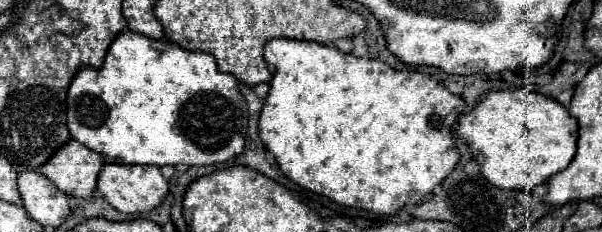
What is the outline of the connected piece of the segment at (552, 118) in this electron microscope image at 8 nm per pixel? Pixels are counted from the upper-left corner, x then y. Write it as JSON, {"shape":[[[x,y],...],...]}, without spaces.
{"shape":[[[514,90],[514,92],[490,92],[482,102],[476,104],[472,112],[462,116],[458,124],[458,136],[470,146],[474,160],[480,164],[484,178],[500,186],[502,190],[534,190],[538,184],[550,180],[550,176],[562,172],[576,154],[576,140],[578,140],[578,122],[570,116],[570,112],[558,104],[554,98],[544,94],[534,94],[528,90]]]}

